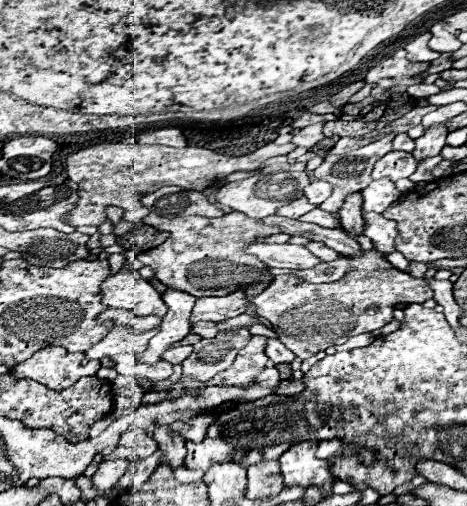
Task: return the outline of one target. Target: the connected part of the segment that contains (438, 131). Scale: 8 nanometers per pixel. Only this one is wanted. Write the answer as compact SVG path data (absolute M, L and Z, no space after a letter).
M446 122L434 124L432 128L426 128L424 136L420 136L416 140L416 148L414 148L412 156L416 160L422 160L422 158L428 158L428 156L440 154L440 150L446 144L446 134L448 134L448 124Z

